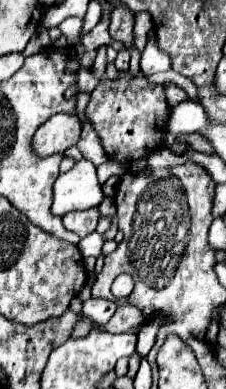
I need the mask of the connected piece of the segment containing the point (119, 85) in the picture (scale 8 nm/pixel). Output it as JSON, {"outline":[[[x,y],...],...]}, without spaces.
{"outline":[[[129,72],[119,76],[119,80],[99,82],[85,114],[101,138],[107,158],[131,164],[133,160],[147,160],[151,152],[161,148],[167,132],[169,104],[165,98],[165,84],[151,84],[145,76],[133,78]]]}

